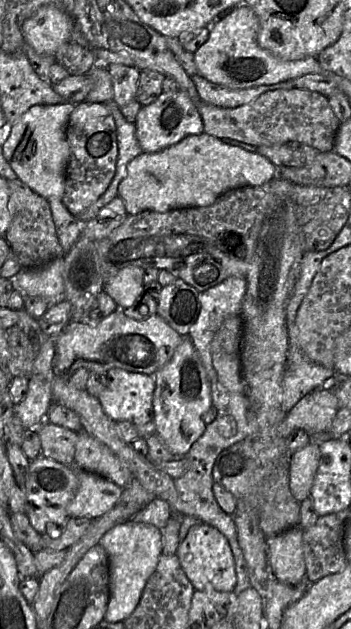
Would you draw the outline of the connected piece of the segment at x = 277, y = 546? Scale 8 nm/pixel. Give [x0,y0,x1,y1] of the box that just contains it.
[266,527,306,585]

